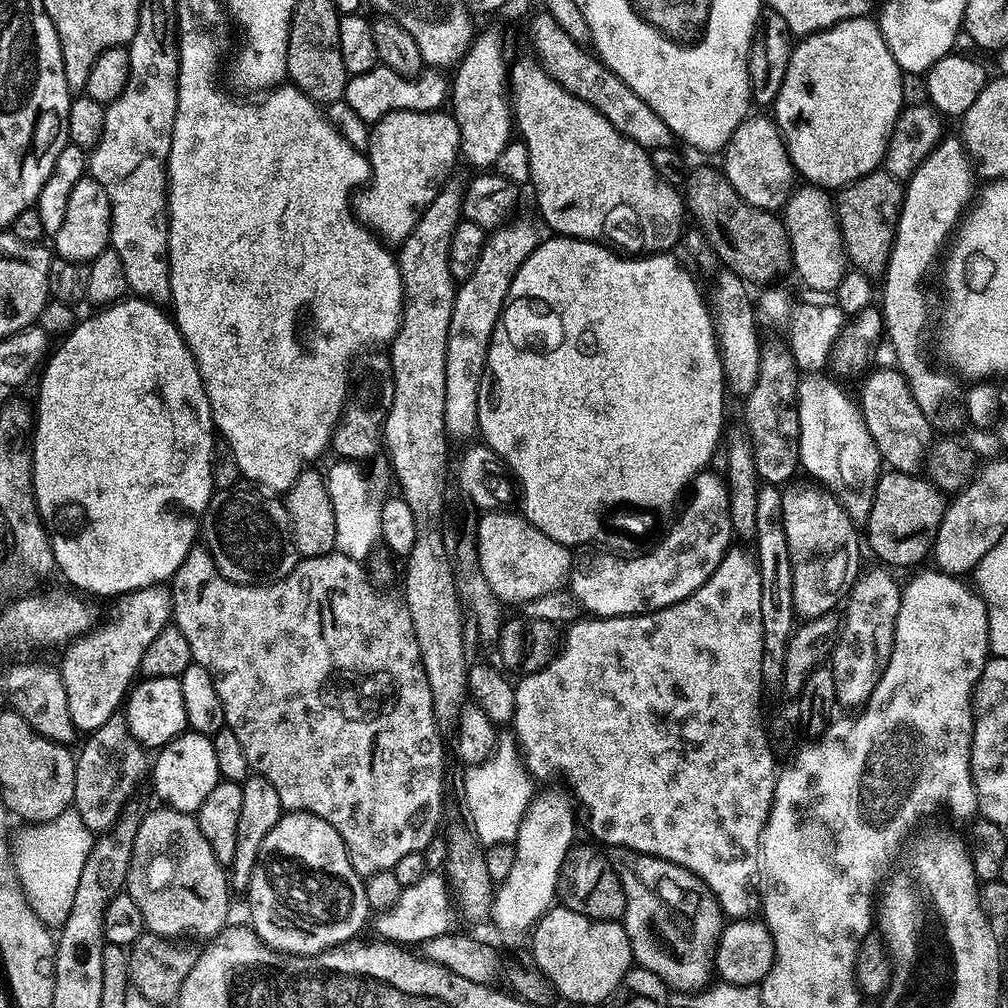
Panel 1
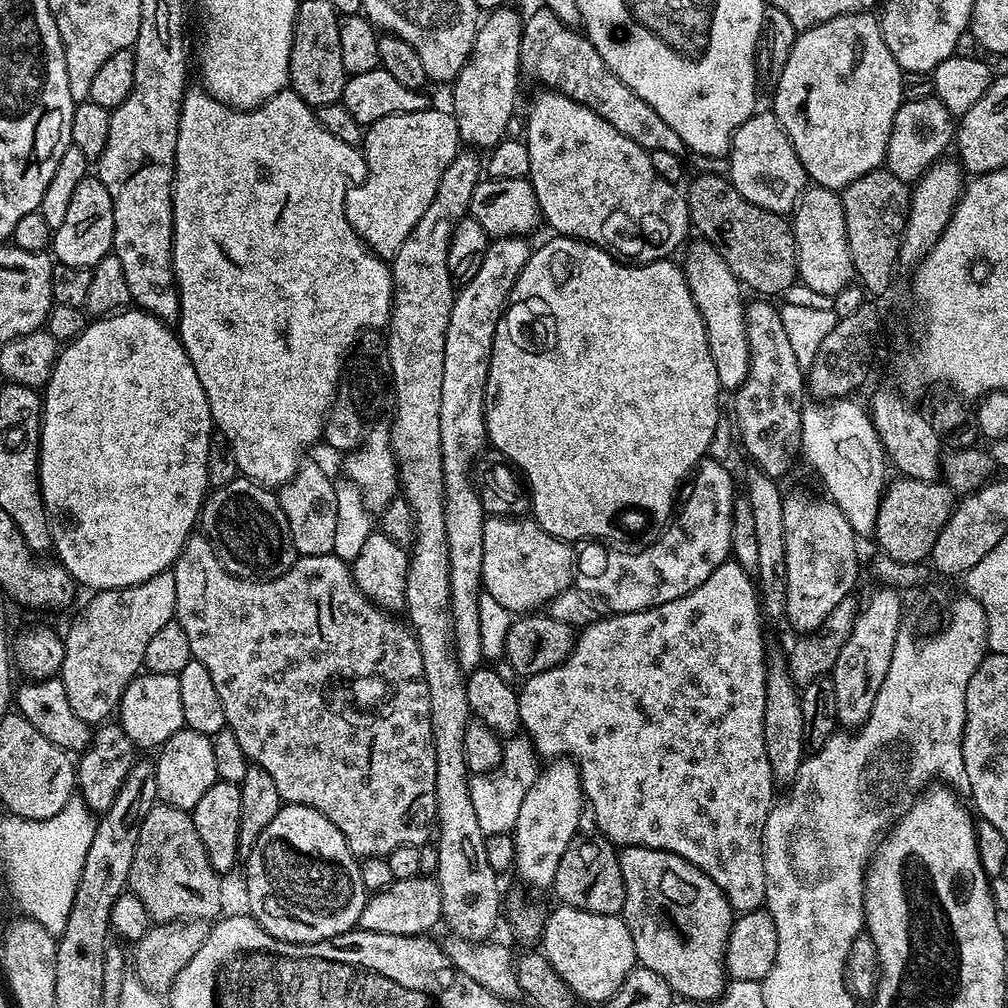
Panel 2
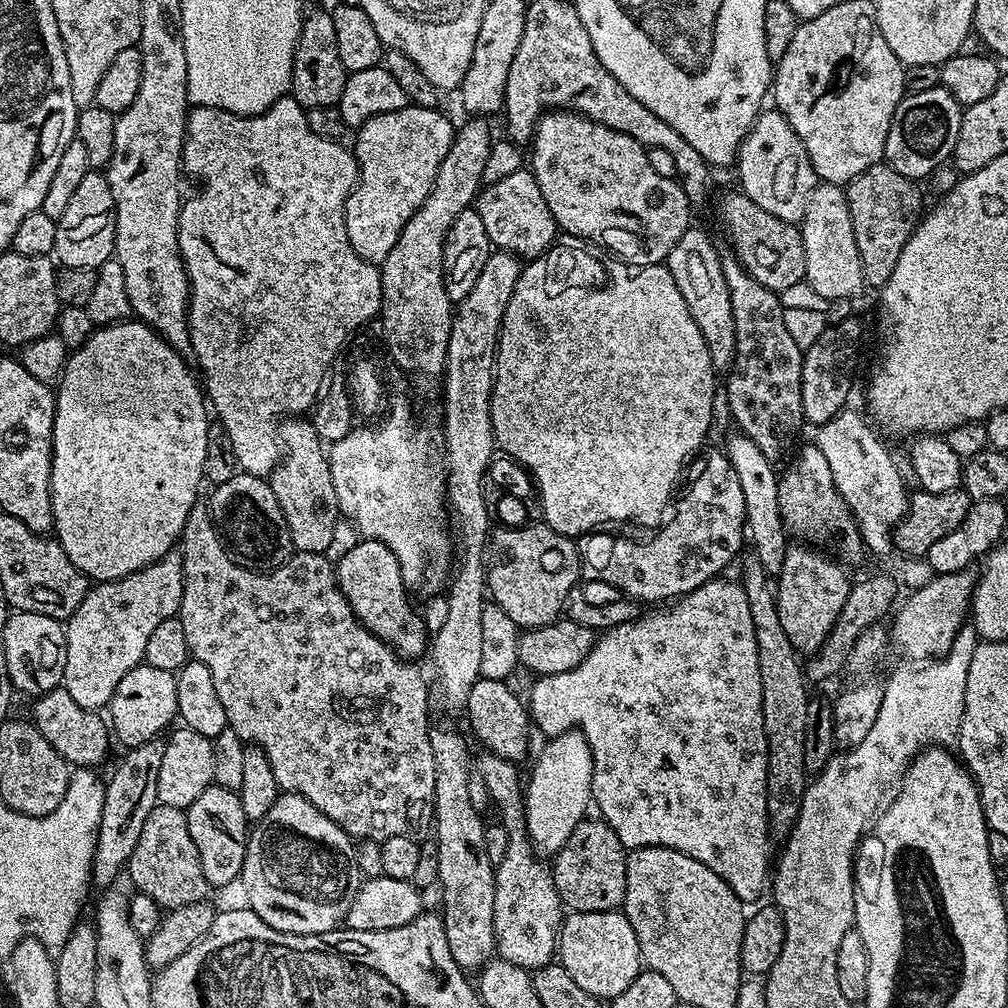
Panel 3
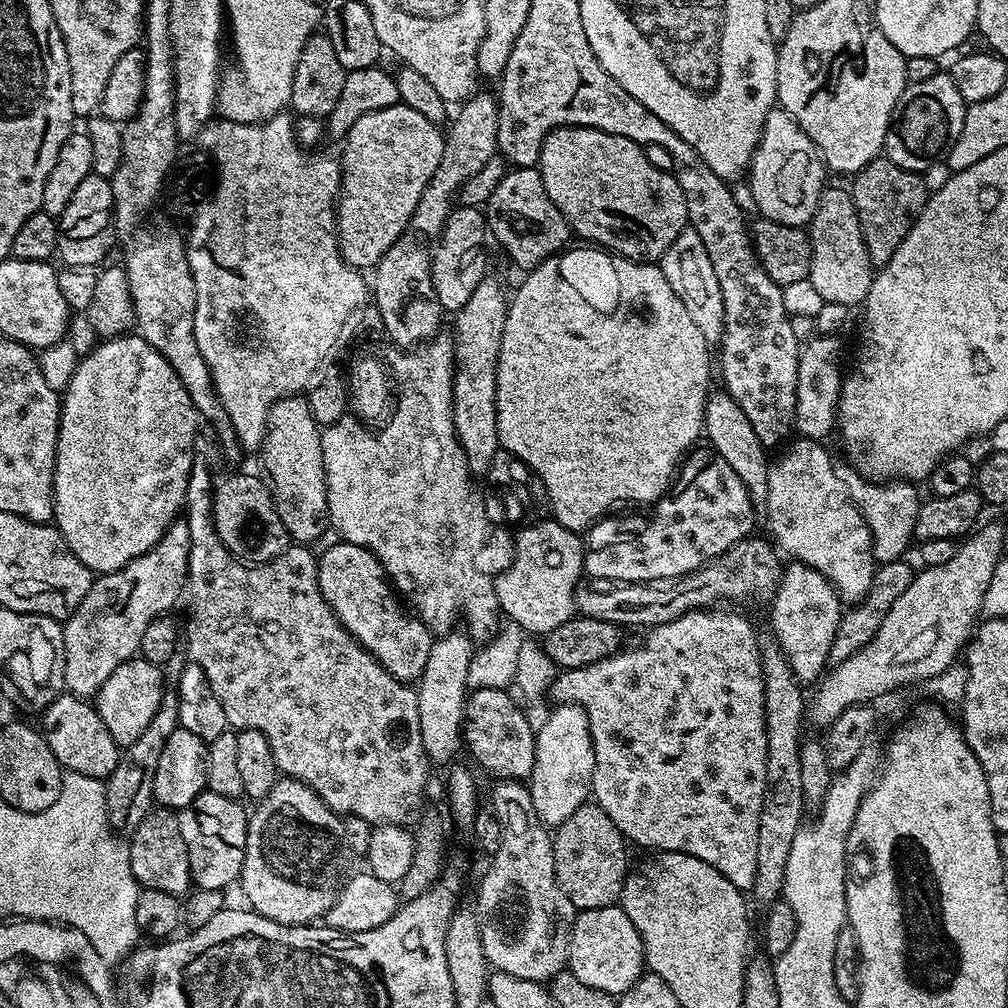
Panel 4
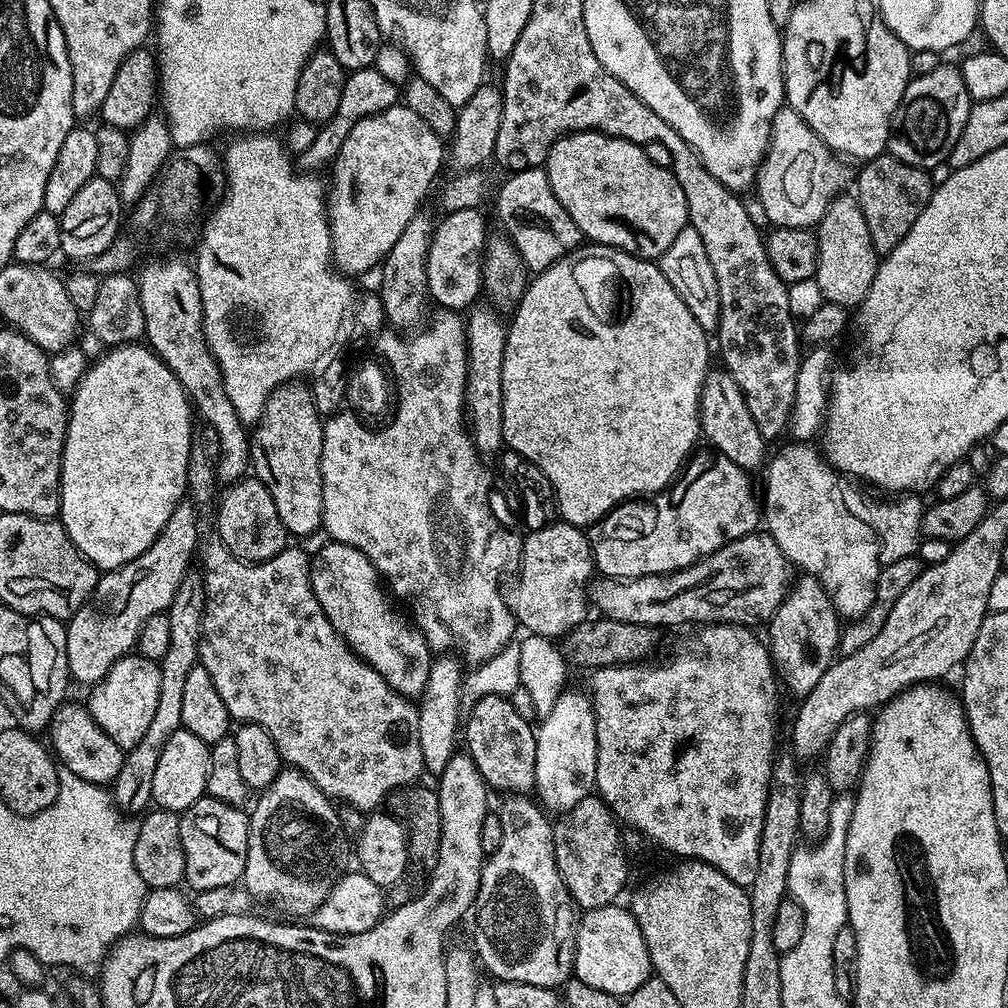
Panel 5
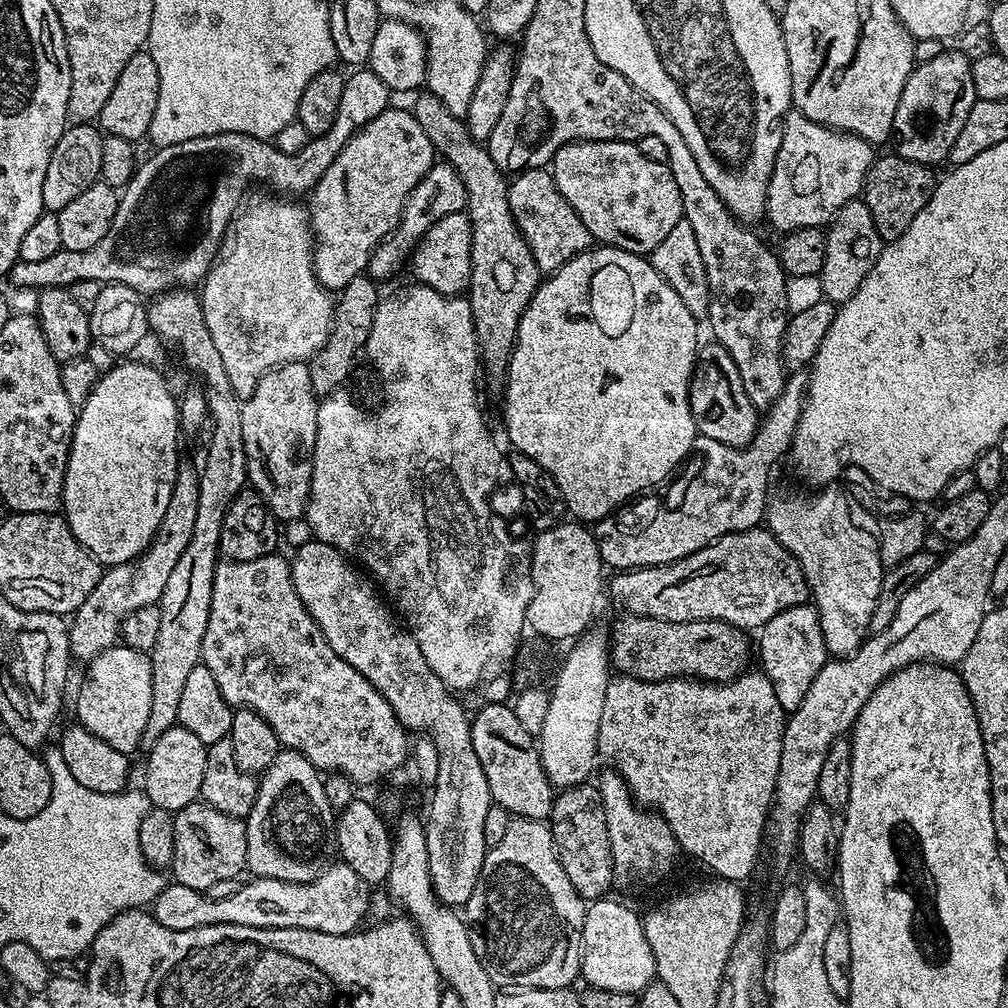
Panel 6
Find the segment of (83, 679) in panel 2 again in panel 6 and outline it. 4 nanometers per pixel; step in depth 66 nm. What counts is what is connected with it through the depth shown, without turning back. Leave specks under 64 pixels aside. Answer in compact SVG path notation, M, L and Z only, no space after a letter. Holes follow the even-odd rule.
M188 462L181 463L176 471L174 490L170 494L170 506L166 506L166 514L162 514L162 522L156 531L152 543L125 564L111 565L101 575L98 586L90 590L90 598L82 602L70 620L68 630L68 651L81 662L93 660L107 648L113 647L121 639L120 625L134 610L151 604L159 605L162 590L166 590L166 582L182 558L186 546L190 546L190 538L194 534L194 521L198 515L198 490L200 489L200 473Z

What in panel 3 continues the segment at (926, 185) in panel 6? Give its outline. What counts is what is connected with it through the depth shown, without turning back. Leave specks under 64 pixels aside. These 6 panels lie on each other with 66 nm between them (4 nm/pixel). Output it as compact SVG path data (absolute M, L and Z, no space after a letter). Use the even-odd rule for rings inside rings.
M887 162L862 170L862 174L846 186L850 222L854 222L854 242L858 242L858 258L862 258L862 274L869 289L879 290L890 282L890 274L894 274L894 266L898 266L898 257L921 221L925 205L920 187L917 181L898 174Z

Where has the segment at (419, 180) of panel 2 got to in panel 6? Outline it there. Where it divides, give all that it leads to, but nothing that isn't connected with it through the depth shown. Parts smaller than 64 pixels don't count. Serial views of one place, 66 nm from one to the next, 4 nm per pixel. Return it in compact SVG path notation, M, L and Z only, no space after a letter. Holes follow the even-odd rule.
M389 106L382 114L378 114L378 118L374 118L362 130L352 135L350 142L346 142L342 154L334 158L330 170L322 174L322 178L310 193L314 263L316 276L323 288L342 289L346 282L352 281L367 269L372 252L395 230L410 192L431 170L433 163L434 149L430 138L426 138L426 130L422 130L420 123L412 117L411 111L404 109L403 112L396 106Z

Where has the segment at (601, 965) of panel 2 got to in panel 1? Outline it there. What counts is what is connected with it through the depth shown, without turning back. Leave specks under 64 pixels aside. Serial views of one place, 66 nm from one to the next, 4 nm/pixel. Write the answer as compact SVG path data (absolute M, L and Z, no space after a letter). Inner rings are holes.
M563 906L549 908L536 921L531 936L532 963L540 969L551 991L572 1004L603 1005L634 964L623 923L591 920Z

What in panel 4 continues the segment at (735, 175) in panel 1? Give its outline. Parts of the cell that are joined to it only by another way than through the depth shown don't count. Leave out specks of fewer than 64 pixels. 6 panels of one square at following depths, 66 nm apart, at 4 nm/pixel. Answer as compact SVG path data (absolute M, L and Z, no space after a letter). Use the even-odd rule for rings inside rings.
M774 106L768 111L764 129L752 163L746 173L746 181L752 187L752 200L759 215L765 220L804 228L811 225L812 215L824 193L826 165L820 149L800 129L798 122L786 109Z

